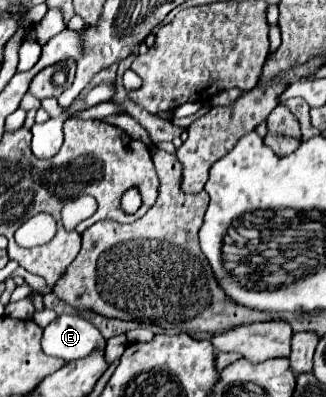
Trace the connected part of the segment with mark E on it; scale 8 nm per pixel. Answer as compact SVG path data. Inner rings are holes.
M58 315L42 337L42 349L46 355L60 357L64 361L76 361L92 353L96 347L104 349L106 341L100 331L84 317Z

